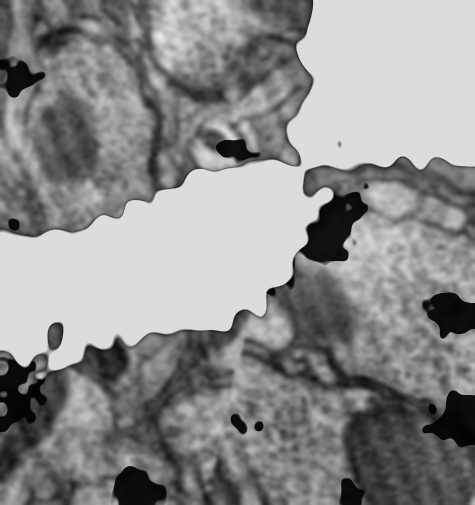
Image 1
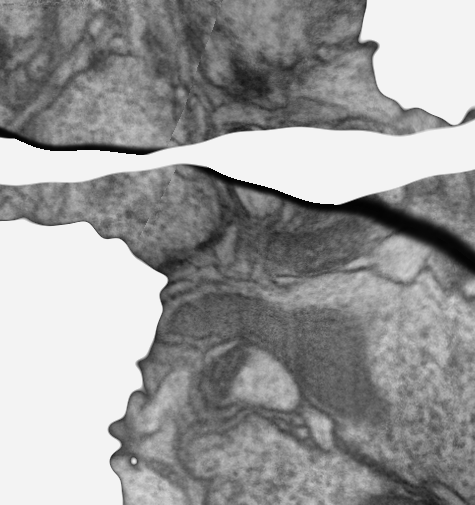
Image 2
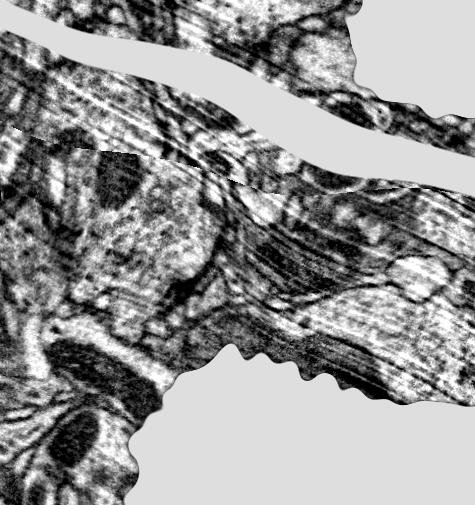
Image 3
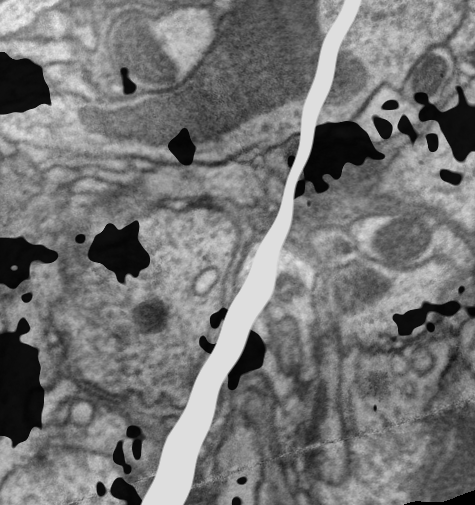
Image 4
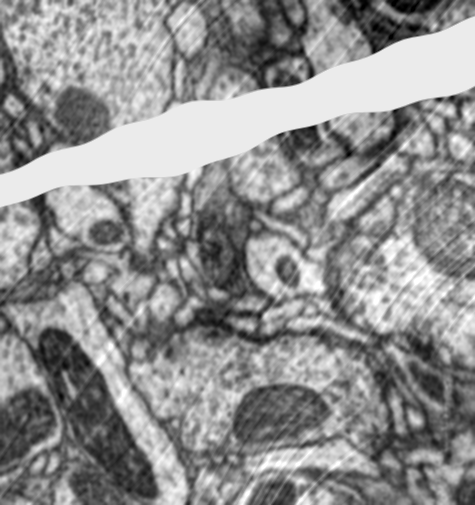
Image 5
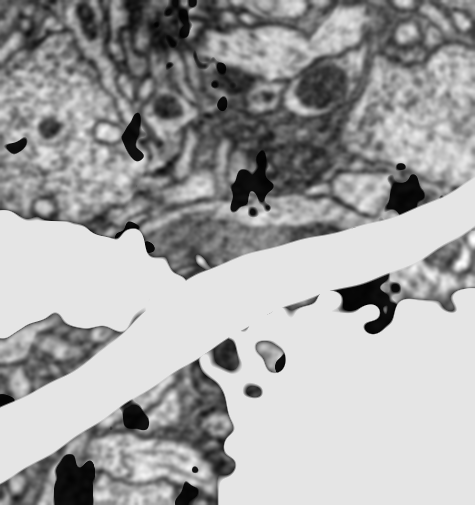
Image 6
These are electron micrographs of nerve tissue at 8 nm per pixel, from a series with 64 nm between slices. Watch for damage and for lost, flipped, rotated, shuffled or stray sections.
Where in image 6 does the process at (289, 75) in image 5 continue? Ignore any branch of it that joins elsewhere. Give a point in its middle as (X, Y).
(326, 87)

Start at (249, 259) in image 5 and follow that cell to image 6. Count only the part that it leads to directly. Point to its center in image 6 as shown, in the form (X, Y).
(167, 114)

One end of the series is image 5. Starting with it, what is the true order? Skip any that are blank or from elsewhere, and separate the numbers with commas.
5, 1, 3, 2, 6, 4

